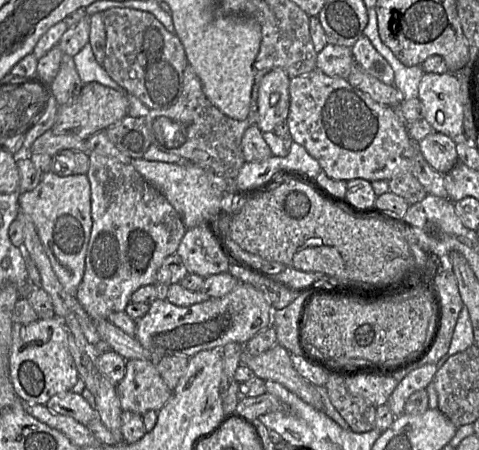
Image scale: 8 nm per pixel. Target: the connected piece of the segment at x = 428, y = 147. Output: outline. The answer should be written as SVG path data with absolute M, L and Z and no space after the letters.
M445 134L427 135L419 141L419 148L431 167L441 174L448 173L459 162L455 141Z

